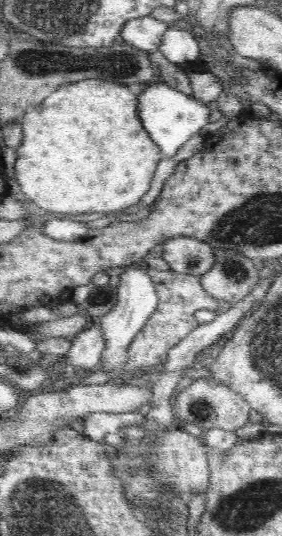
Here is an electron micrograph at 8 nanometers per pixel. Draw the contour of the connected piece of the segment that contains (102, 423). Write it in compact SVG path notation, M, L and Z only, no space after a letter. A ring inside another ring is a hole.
M137 412L129 413L90 413L84 417L84 434L87 438L104 443L105 435L118 433L123 425L135 425L144 417Z

